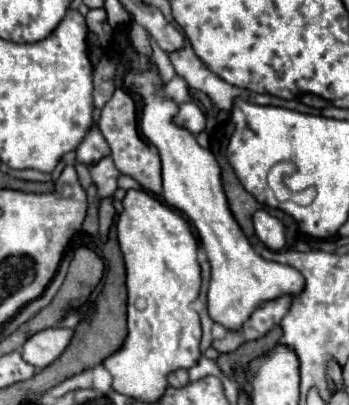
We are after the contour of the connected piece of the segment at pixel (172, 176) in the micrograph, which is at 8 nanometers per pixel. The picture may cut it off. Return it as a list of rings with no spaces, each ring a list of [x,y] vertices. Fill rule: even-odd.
[[[145,70],[141,74],[131,72],[125,76],[125,86],[131,92],[139,94],[145,102],[141,112],[141,132],[151,144],[157,146],[161,154],[163,198],[169,206],[191,220],[199,242],[207,252],[211,264],[211,282],[207,290],[209,316],[227,330],[235,330],[261,302],[267,302],[281,294],[297,296],[299,288],[303,288],[303,276],[299,276],[299,272],[287,264],[271,262],[255,254],[227,206],[227,198],[221,186],[221,170],[215,156],[209,150],[201,148],[191,132],[171,122],[177,112],[177,104],[159,94],[159,84],[161,78],[153,70]]]

